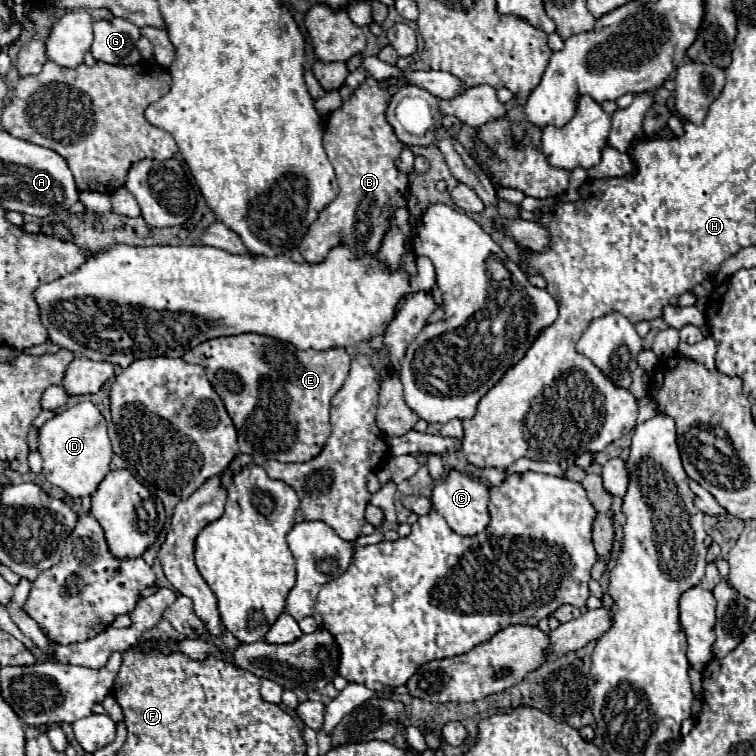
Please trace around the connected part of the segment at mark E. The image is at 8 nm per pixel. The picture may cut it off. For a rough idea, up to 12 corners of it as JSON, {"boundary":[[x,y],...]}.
{"boundary":[[208,339],[242,453],[308,461],[330,435],[344,347]]}

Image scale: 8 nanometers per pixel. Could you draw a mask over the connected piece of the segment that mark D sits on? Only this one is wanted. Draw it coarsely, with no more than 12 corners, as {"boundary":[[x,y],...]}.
{"boundary":[[92,401],[38,429],[46,479],[92,495],[114,455]]}

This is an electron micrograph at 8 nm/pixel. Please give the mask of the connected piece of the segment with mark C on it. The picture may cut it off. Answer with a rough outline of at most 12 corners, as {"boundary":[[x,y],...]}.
{"boundary":[[452,469],[432,505],[458,535],[490,523],[490,485]]}

